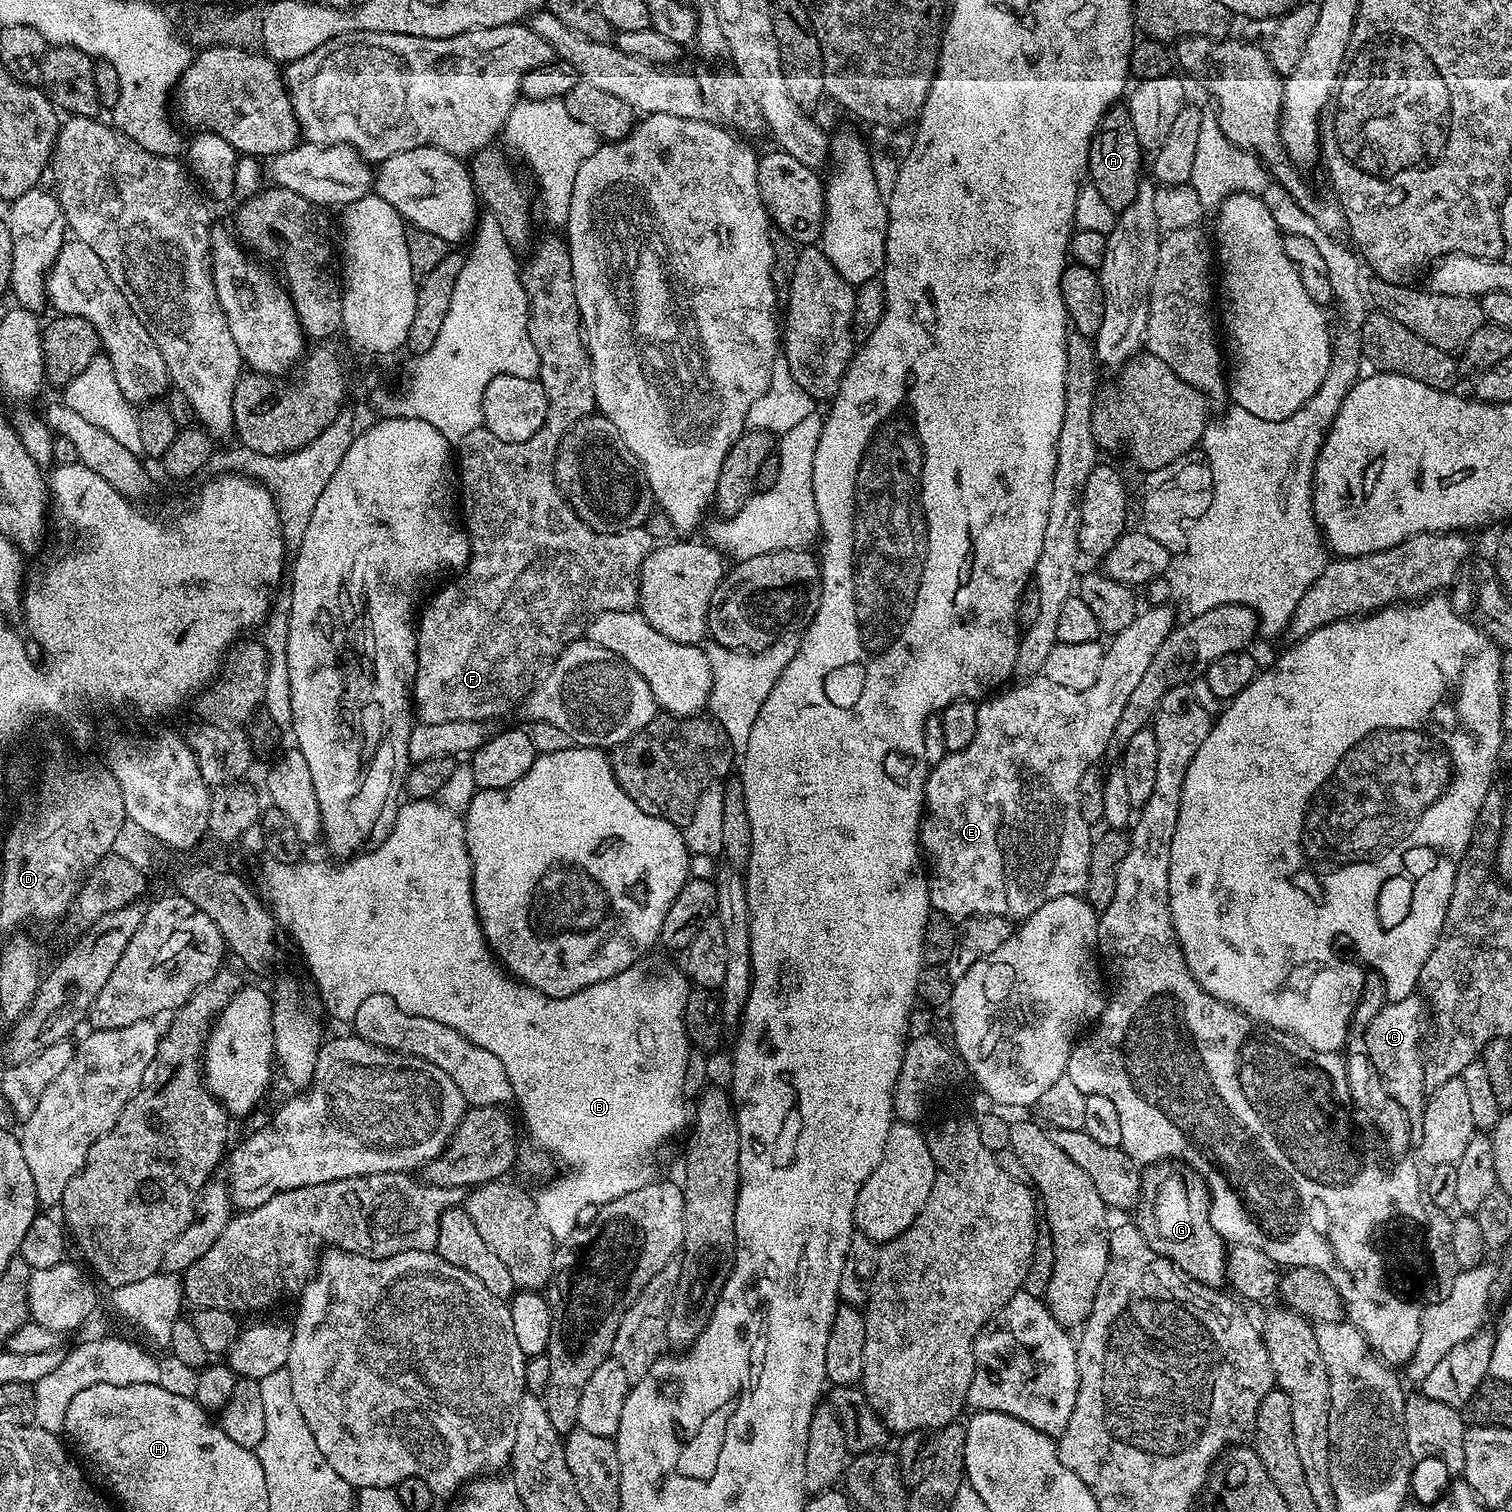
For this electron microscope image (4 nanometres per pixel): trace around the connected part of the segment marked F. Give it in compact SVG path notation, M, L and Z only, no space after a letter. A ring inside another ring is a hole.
M552 236L544 240L528 256L528 261L523 261L520 268L520 281L528 295L528 333L530 342L534 342L534 350L538 350L540 359L539 382L546 390L546 418L534 434L534 438L526 438L526 442L502 442L502 438L494 438L490 430L483 426L470 430L466 438L458 442L458 500L464 504L464 520L462 516L462 527L468 533L468 541L472 547L472 553L468 559L468 565L462 570L461 578L457 584L448 584L428 604L424 617L419 617L416 624L416 681L412 684L410 693L414 701L414 716L421 724L437 724L438 722L458 722L459 720L479 720L489 722L496 720L499 716L508 716L512 711L517 711L518 705L528 695L537 675L536 667L549 658L560 655L561 650L568 644L574 643L585 635L588 621L597 616L599 612L631 612L637 607L640 598L640 571L642 562L652 553L654 541L653 533L647 527L631 528L621 532L595 532L590 525L582 522L582 518L568 504L568 499L560 493L556 485L556 475L552 473L552 467L556 461L556 451L567 434L568 429L576 424L584 416L593 415L596 408L594 398L594 378L592 367L588 357L588 348L584 345L584 333L580 330L580 311L578 302L574 298L574 278L570 270L570 254L568 245L563 239Z

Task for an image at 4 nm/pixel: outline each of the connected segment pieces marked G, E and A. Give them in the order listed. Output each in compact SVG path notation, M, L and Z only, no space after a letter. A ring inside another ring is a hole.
M1161 1162L1145 1167L1140 1177L1139 1211L1152 1212L1152 1232L1148 1236L1148 1245L1177 1264L1199 1284L1223 1289L1228 1248L1210 1222L1208 1211L1212 1199L1208 1196L1208 1187L1199 1178L1183 1180L1172 1168L1175 1167L1171 1163Z
M1148 606L1145 609L1145 612L1144 609L1137 611L1134 622L1130 622L1126 630L1115 633L1109 639L1112 641L1107 641L1102 658L1102 670L1098 670L1098 682L1094 682L1094 686L1075 692L1066 690L1066 686L1058 686L1058 682L1050 682L1040 674L1020 682L1017 688L1010 689L1005 696L989 695L978 707L978 730L974 734L974 739L970 741L970 746L966 746L966 750L949 752L946 758L942 758L942 762L931 765L928 778L924 782L924 815L920 822L920 851L923 863L926 865L930 902L937 913L940 911L942 915L956 920L955 922L963 922L969 916L1002 916L1013 922L1019 922L1034 914L1034 910L1046 906L1046 902L1054 898L1079 896L1087 889L1094 832L1088 820L1082 818L1078 786L1082 782L1082 774L1099 765L1100 755L1103 757L1107 753L1108 746L1112 743L1114 726L1118 726L1122 718L1122 709L1130 699L1130 693L1138 687L1138 682L1142 682L1142 674L1146 674L1146 669L1150 667L1150 658L1154 658L1158 646L1162 646L1162 642L1172 633L1174 627L1171 607Z
M1117 102L1106 110L1092 136L1092 145L1088 155L1087 179L1102 194L1106 206L1117 214L1126 210L1130 202L1138 194L1138 186L1142 179L1140 173L1140 156L1142 149L1138 142L1138 134L1134 134L1134 122L1130 122L1130 114L1123 103Z

